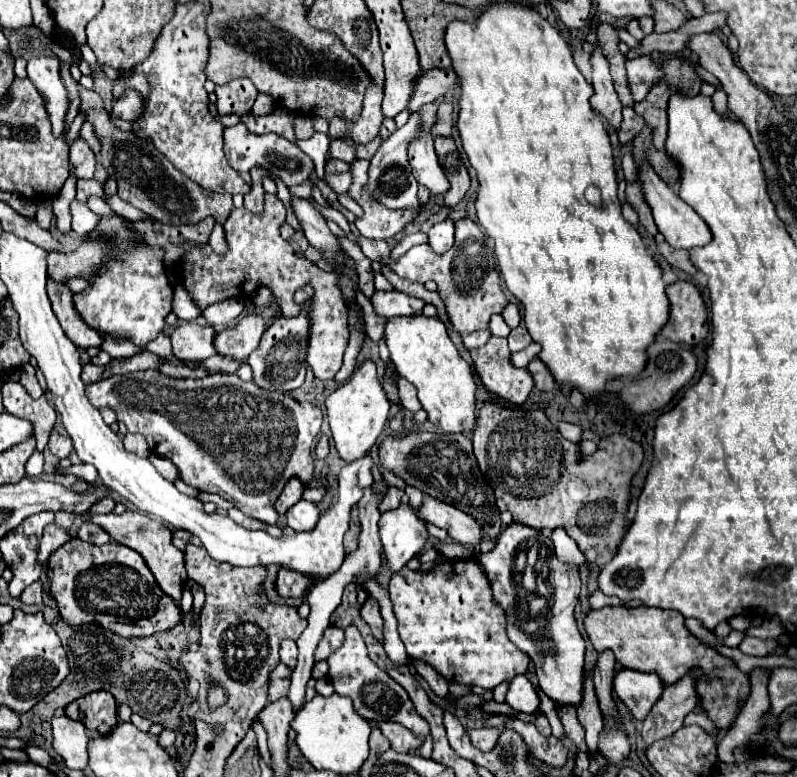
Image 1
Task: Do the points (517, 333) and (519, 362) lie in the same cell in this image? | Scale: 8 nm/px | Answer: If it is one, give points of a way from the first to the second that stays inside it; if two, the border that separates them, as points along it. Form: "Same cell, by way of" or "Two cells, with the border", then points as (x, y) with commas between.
Two cells, with the border (511, 354), (515, 354), (516, 352), (523, 350), (527, 345), (530, 345), (532, 344), (532, 342), (534, 342)

